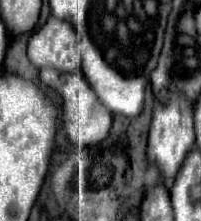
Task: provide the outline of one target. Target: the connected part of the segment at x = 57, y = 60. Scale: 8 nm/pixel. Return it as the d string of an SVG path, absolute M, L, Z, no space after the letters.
M49 17L45 27L29 37L27 55L37 69L51 67L61 73L79 71L79 55L75 51L75 31L69 23Z

